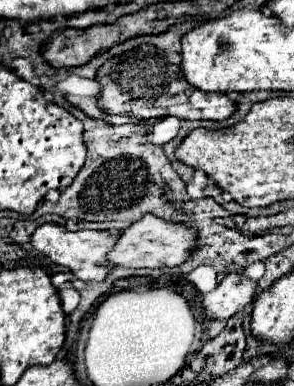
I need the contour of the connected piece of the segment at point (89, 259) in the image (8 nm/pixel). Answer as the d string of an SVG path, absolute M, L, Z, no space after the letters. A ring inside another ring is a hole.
M46 223L36 229L32 235L32 245L40 253L48 255L56 265L68 267L78 279L82 281L104 281L110 275L110 263L108 263L108 253L116 245L120 233L116 231L68 231L66 227Z

